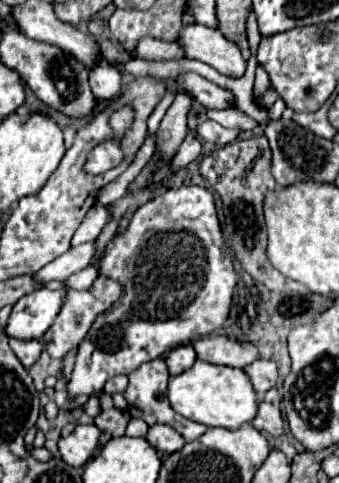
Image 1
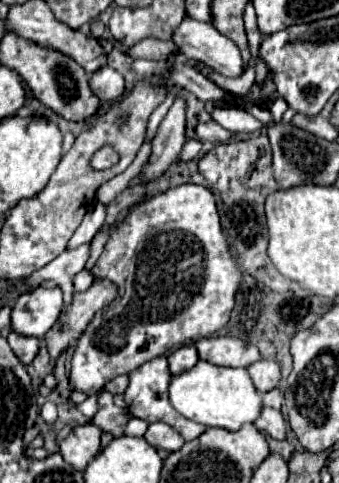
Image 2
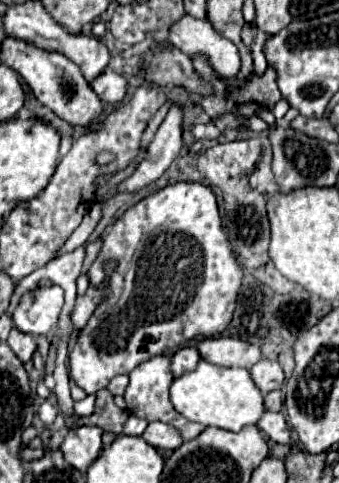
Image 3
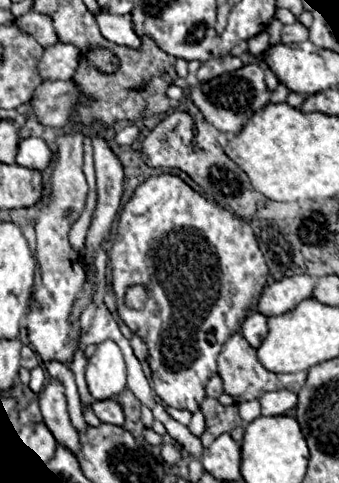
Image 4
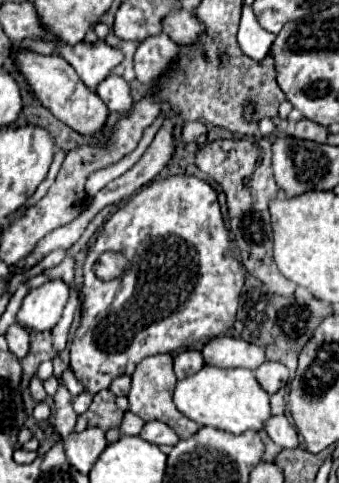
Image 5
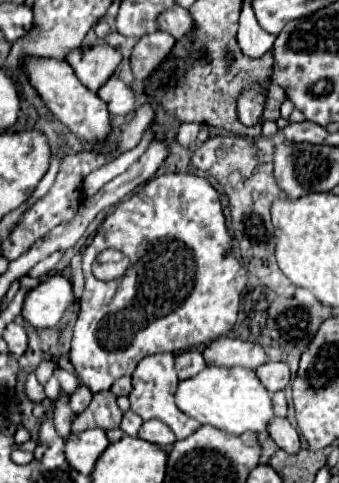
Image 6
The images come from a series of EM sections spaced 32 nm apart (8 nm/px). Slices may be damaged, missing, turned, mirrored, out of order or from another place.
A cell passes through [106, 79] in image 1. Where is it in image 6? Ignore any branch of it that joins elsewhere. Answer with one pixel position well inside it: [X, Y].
[119, 97]

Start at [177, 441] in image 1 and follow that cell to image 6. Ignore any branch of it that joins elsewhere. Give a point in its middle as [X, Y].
[154, 432]

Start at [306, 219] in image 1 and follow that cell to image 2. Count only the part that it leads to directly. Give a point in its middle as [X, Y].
[315, 238]

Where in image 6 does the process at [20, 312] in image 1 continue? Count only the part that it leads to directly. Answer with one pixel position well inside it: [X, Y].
[46, 304]

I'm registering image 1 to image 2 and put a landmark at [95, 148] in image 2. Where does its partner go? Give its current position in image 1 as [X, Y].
[95, 148]

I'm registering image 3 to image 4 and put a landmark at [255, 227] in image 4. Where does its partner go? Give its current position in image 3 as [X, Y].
[247, 281]

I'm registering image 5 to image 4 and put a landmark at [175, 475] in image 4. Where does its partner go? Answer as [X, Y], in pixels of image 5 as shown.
[35, 432]

